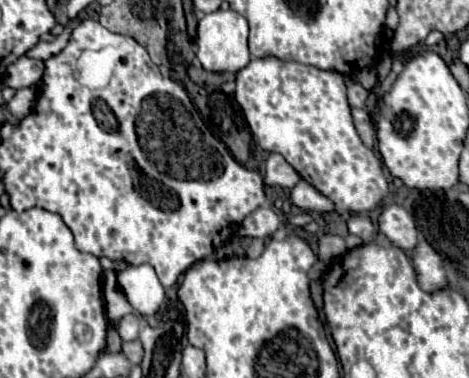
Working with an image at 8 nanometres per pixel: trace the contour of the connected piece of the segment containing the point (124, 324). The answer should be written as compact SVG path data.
M135 315L123 317L119 321L119 327L117 327L117 333L119 333L121 341L135 341L137 335L139 335L139 325L141 325L141 321Z

